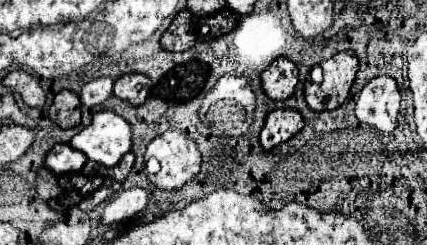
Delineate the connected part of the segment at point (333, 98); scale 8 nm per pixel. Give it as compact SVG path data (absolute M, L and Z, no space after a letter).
M340 52L334 58L324 60L320 68L324 80L316 84L308 78L304 84L304 100L314 112L334 110L346 100L358 72L358 58L352 52Z

